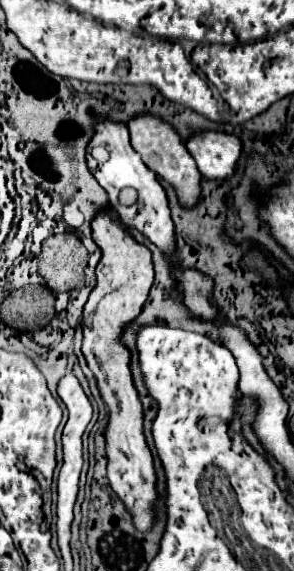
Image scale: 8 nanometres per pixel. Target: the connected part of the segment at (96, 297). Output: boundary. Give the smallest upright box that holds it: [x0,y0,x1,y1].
[81,213,157,533]

